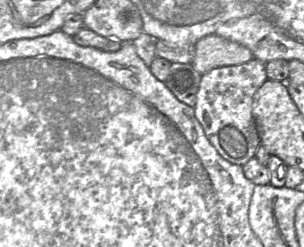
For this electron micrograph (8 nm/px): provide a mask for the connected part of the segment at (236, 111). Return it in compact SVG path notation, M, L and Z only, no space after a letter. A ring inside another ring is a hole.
M252 59L243 64L222 66L202 74L194 112L210 143L229 162L243 166L255 157L261 145L253 116L253 98L268 79L265 63Z

